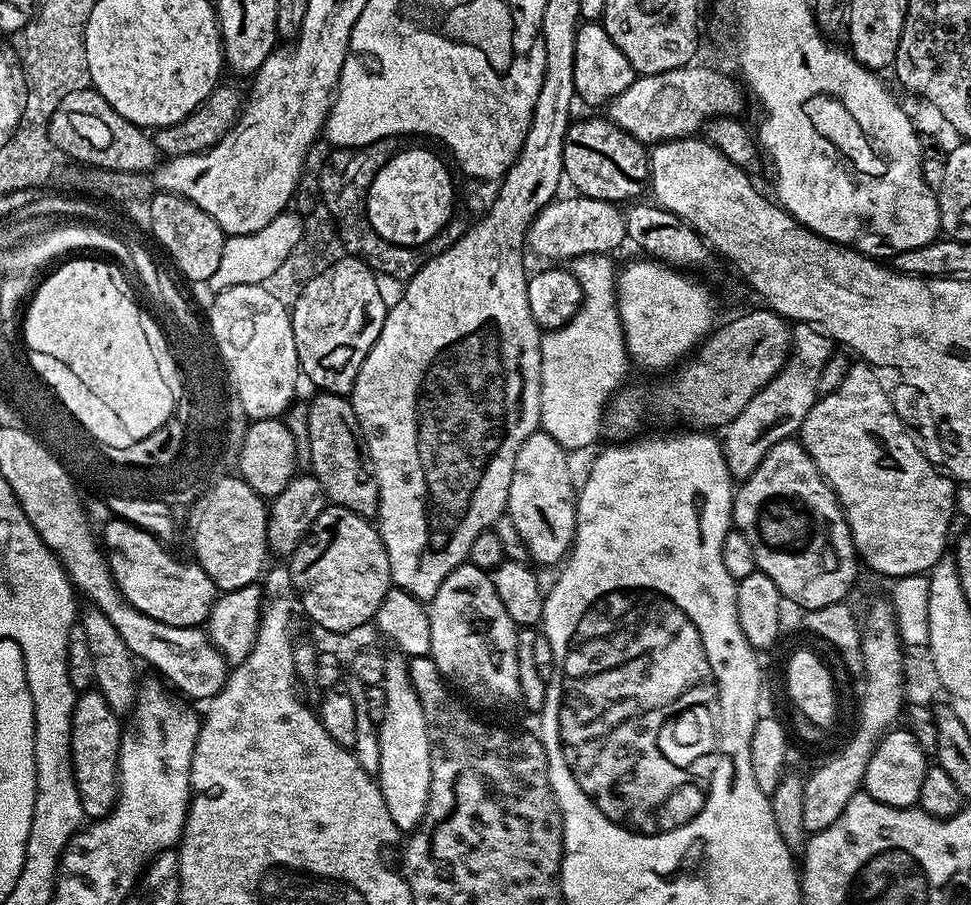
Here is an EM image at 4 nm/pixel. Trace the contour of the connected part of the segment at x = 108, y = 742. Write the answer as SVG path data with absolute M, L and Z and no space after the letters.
M100 691L77 695L72 711L72 773L82 810L89 821L102 819L116 805L121 731L121 717L110 708Z

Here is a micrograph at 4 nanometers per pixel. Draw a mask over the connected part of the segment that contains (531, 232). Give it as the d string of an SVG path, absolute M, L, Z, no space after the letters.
M571 194L547 204L528 227L527 251L541 256L544 262L571 262L577 256L599 256L612 251L626 240L626 216L610 200Z

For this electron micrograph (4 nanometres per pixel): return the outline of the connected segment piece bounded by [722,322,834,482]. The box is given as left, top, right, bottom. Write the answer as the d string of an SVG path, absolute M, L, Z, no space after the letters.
M796 322L791 325L791 330L792 351L788 354L784 369L770 382L766 382L766 386L762 386L762 390L758 390L758 394L746 402L746 410L742 410L742 414L738 414L738 418L734 418L734 422L723 429L724 457L730 474L737 481L743 482L775 444L799 433L808 408L796 408L796 392L804 396L813 395L818 386L818 377L822 375L822 366L826 366L826 362L834 355L832 337L819 328Z

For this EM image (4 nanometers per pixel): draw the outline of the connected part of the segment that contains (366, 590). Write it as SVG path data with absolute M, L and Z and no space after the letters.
M329 503L324 512L318 514L314 526L292 553L290 571L302 612L304 608L305 614L328 632L352 632L362 627L367 620L368 623L375 621L376 612L382 606L382 598L386 598L389 588L393 587L390 558L386 554L386 546L377 525L371 519L334 503Z

